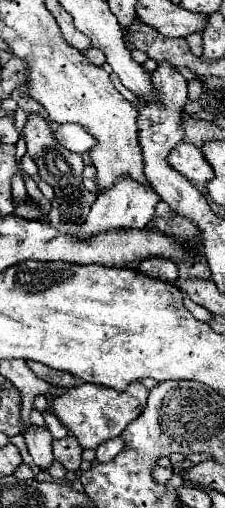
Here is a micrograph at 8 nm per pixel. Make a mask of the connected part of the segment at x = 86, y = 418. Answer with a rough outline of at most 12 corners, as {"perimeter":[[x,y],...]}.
{"perimeter":[[90,383],[52,401],[82,449],[118,437],[148,391]]}

